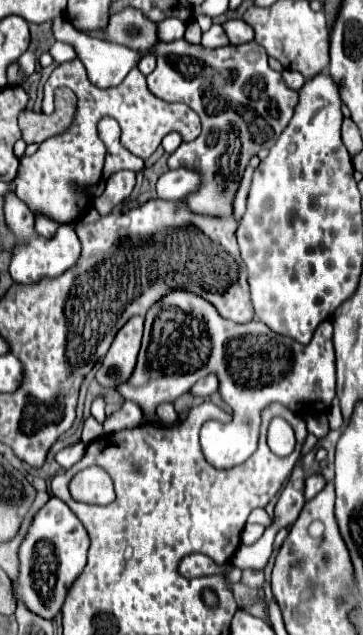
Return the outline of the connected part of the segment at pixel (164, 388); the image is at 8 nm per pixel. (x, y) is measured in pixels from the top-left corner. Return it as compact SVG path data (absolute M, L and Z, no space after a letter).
M170 289L158 303L154 303L148 309L138 365L130 381L118 387L118 393L122 393L126 399L136 401L144 409L144 415L152 415L158 403L178 399L178 379L202 379L210 373L218 377L220 397L226 405L230 405L234 414L228 424L206 422L200 431L200 445L204 457L212 463L212 466L228 469L243 463L258 449L260 415L270 403L282 403L286 407L291 407L292 411L299 410L299 414L308 412L310 415L316 410L316 414L320 415L330 410L336 395L332 323L324 321L322 325L318 325L312 341L308 345L302 345L290 337L274 333L268 325L262 325L260 321L252 321L252 325L248 323L238 325L234 321L228 321L214 309L214 305L210 305L210 301L198 297L196 293L190 293L188 289Z

